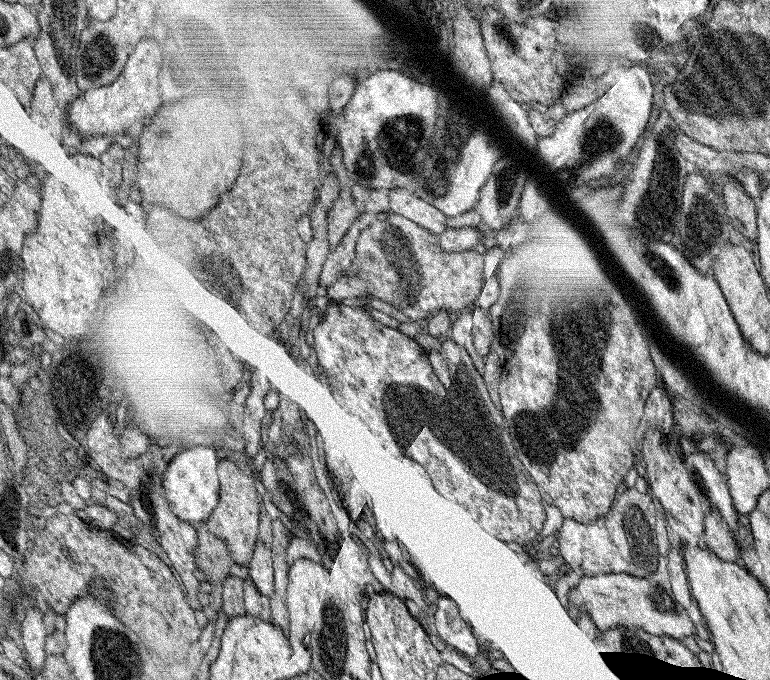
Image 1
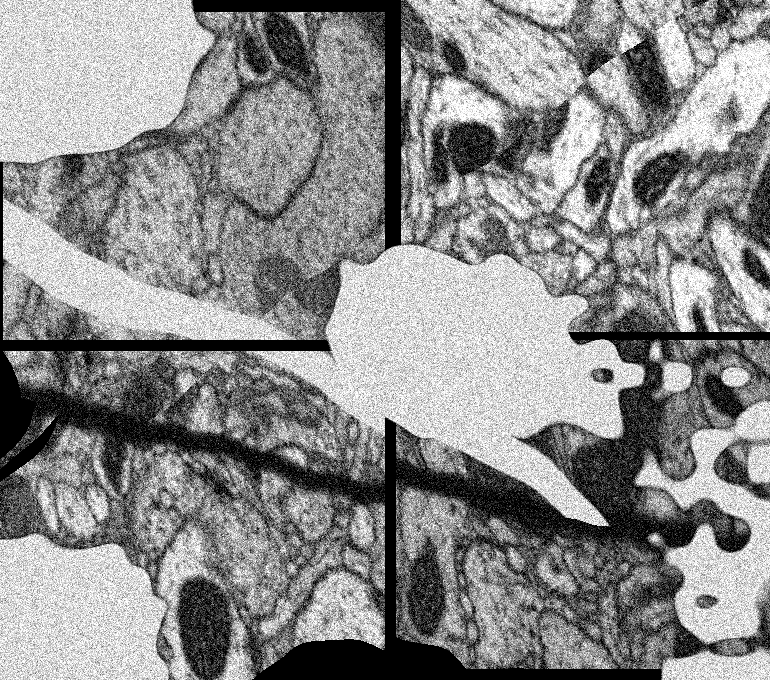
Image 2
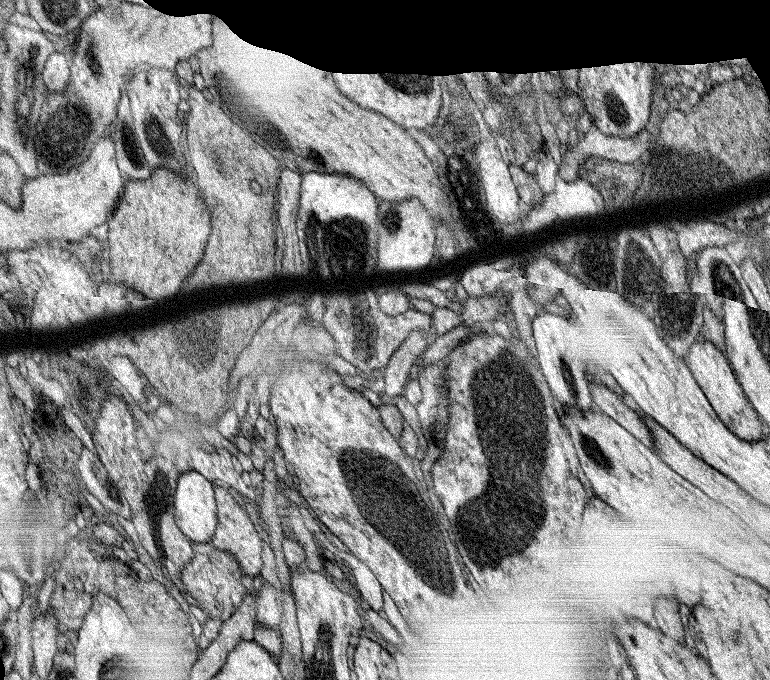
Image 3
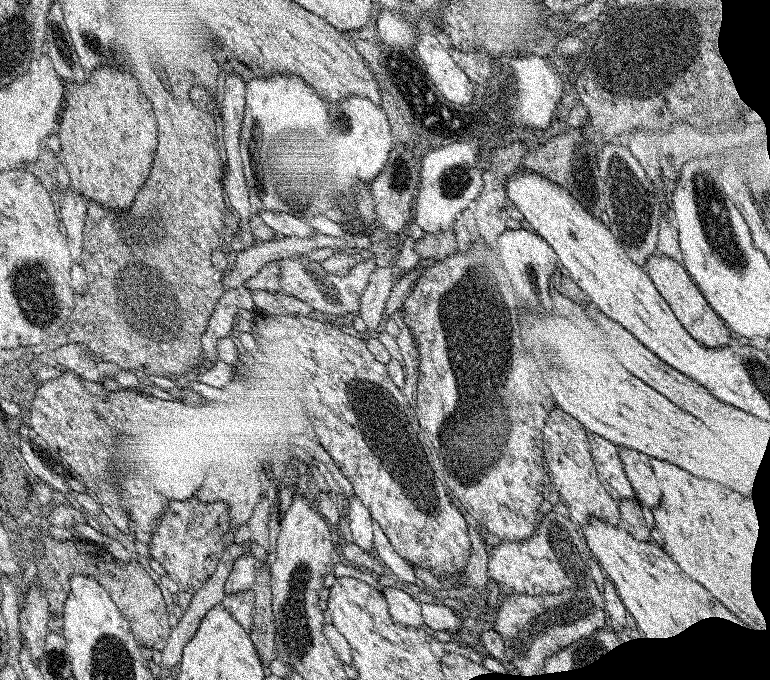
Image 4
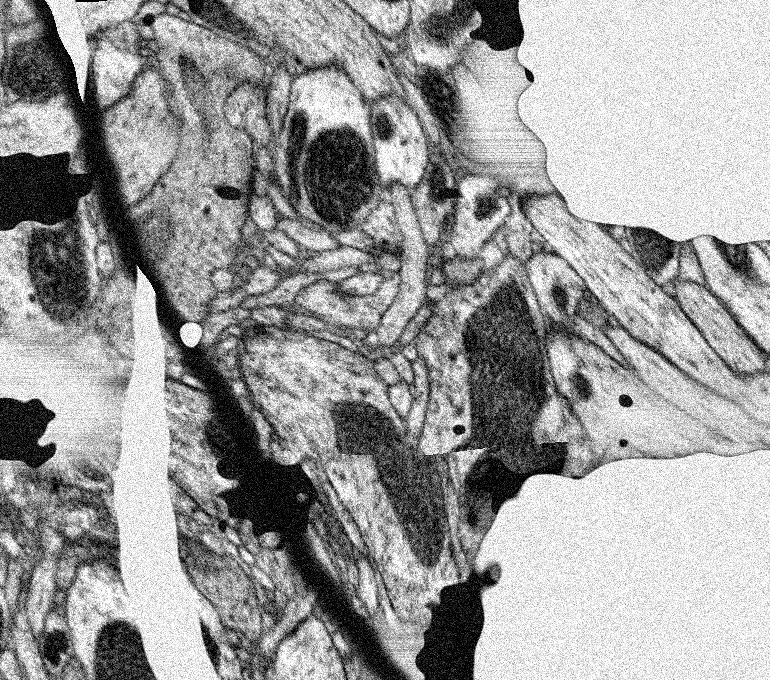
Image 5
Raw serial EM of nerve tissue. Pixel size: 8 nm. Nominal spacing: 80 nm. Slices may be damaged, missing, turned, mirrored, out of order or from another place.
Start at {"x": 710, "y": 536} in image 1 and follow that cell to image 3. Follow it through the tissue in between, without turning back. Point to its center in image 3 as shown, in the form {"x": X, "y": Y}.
{"x": 667, "y": 621}

